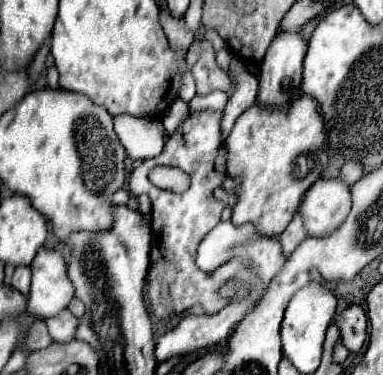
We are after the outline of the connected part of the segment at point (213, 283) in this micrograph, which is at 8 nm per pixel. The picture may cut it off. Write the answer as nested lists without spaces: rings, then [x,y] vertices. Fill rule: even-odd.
[[[192,112],[178,126],[178,130],[168,136],[164,150],[158,158],[144,160],[128,178],[128,190],[132,196],[148,194],[152,204],[152,248],[150,248],[150,268],[146,274],[148,302],[150,310],[158,318],[168,318],[170,314],[182,314],[192,306],[200,306],[204,314],[220,312],[228,302],[240,300],[250,294],[252,286],[258,282],[250,276],[242,262],[230,262],[206,274],[194,266],[194,254],[198,242],[220,222],[220,214],[226,208],[222,200],[216,200],[212,192],[220,188],[228,176],[226,172],[226,148],[220,132],[222,112]],[[154,166],[176,166],[190,176],[190,188],[182,194],[160,190],[148,180],[148,172]]]

